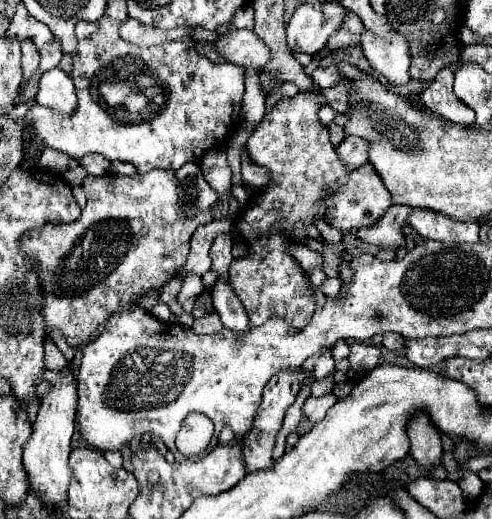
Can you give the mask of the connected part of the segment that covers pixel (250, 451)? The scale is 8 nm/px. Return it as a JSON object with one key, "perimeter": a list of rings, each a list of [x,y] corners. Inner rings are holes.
{"perimeter":[[[294,369],[294,371],[280,371],[278,375],[274,375],[274,379],[270,379],[270,383],[266,385],[266,391],[262,395],[262,403],[256,411],[254,423],[250,427],[250,431],[246,433],[244,441],[242,441],[242,459],[246,465],[246,473],[254,473],[260,469],[268,469],[272,467],[272,451],[274,451],[274,443],[276,443],[276,435],[282,427],[282,419],[286,409],[294,403],[298,391],[300,391],[300,383],[302,379],[306,379],[306,375],[302,373],[302,369]]]}

